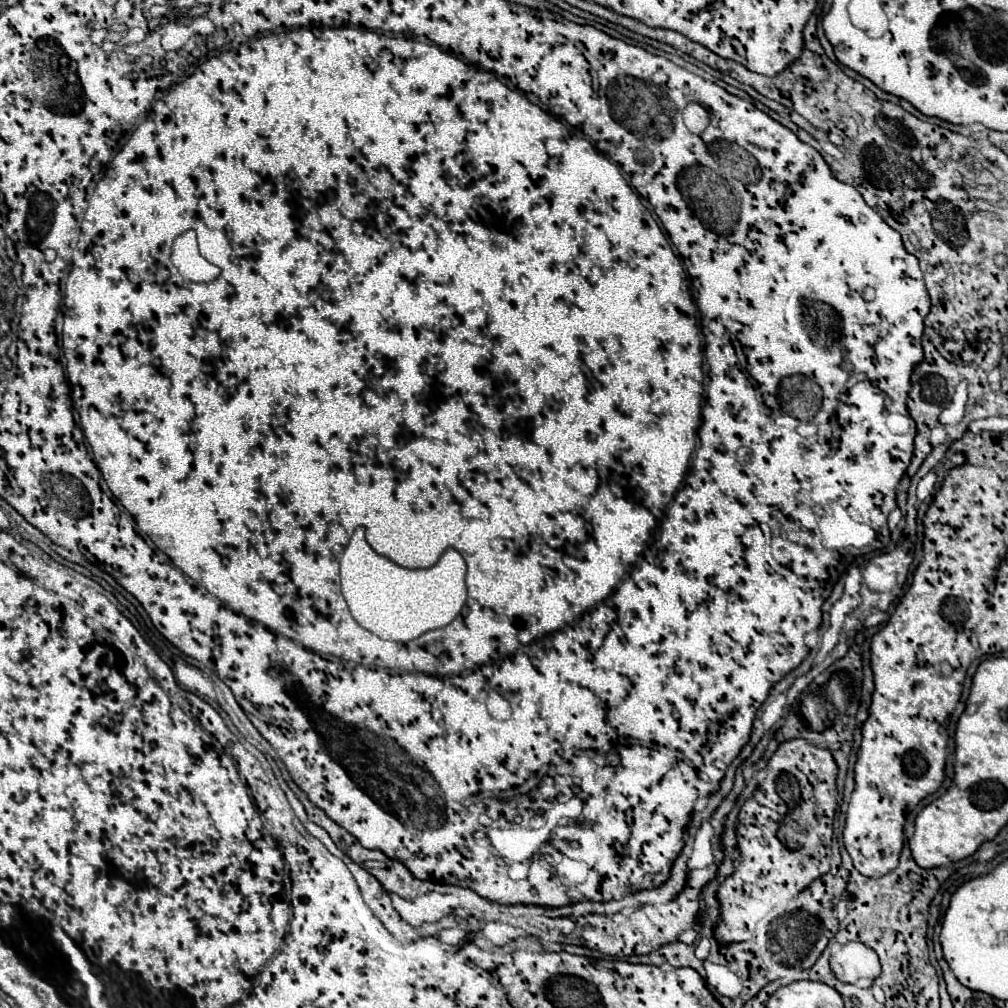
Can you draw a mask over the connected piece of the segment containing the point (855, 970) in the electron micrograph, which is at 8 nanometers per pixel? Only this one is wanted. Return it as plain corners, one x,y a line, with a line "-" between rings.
849,942
831,950
831,972
837,980
855,984
859,978
877,978
881,968
877,954
861,942

